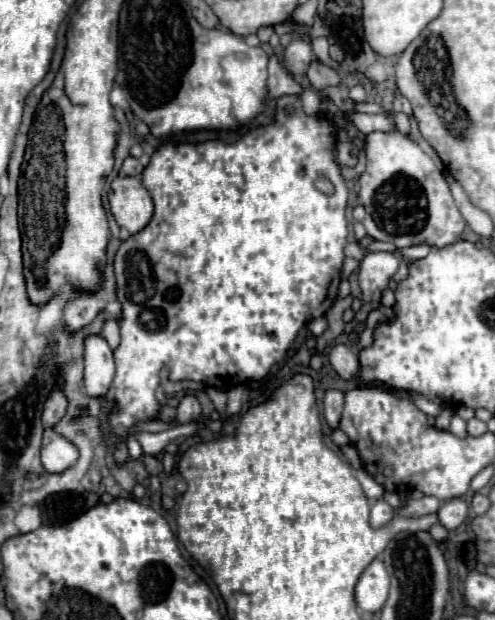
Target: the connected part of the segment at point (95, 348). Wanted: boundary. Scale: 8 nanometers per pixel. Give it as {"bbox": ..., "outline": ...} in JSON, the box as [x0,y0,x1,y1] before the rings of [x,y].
{"bbox":[84,334,114,398],"outline":[[[100,334],[84,338],[84,382],[90,398],[102,398],[114,378],[112,348]]]}

